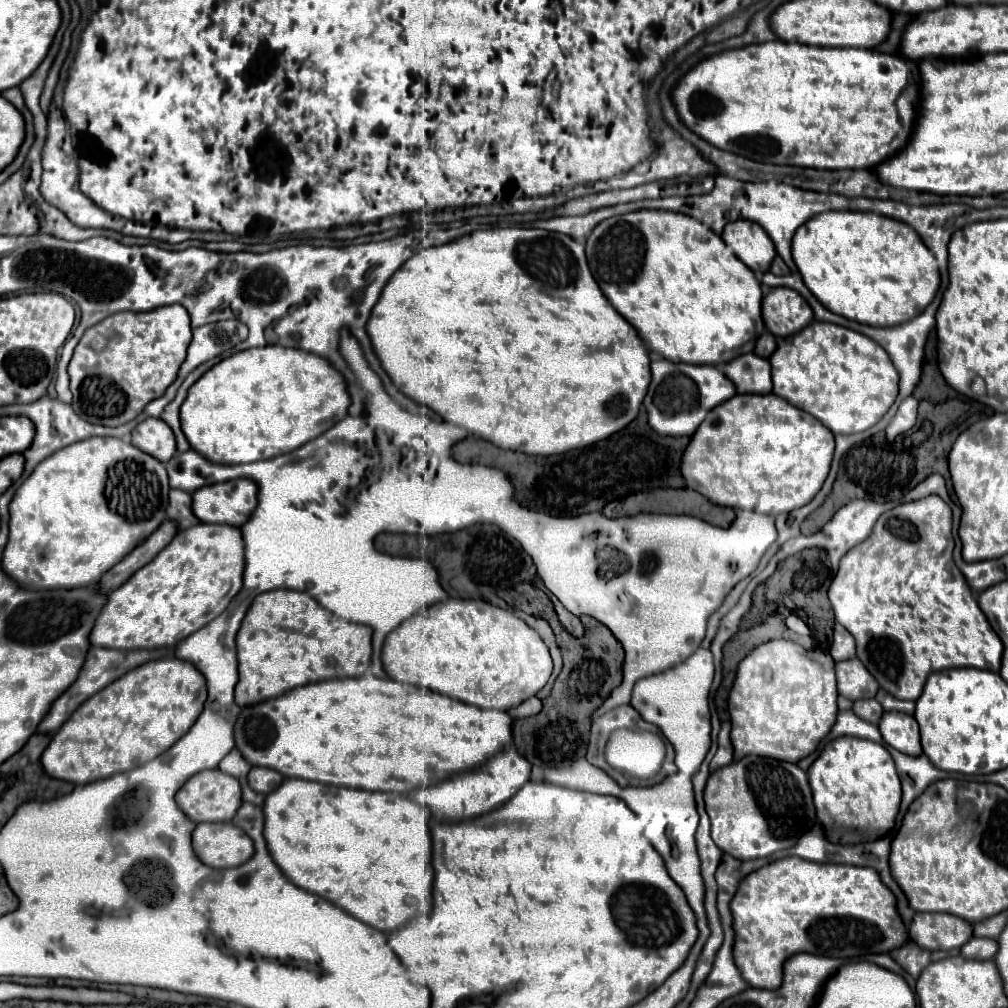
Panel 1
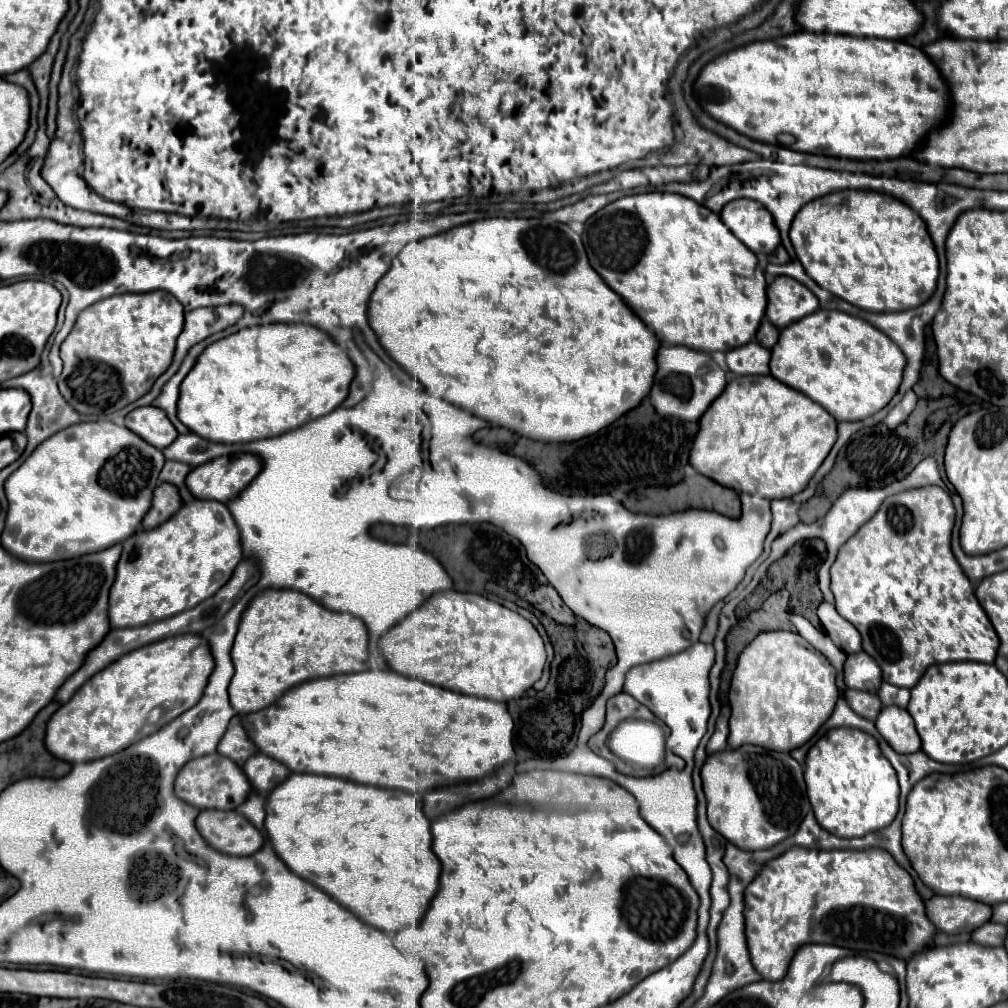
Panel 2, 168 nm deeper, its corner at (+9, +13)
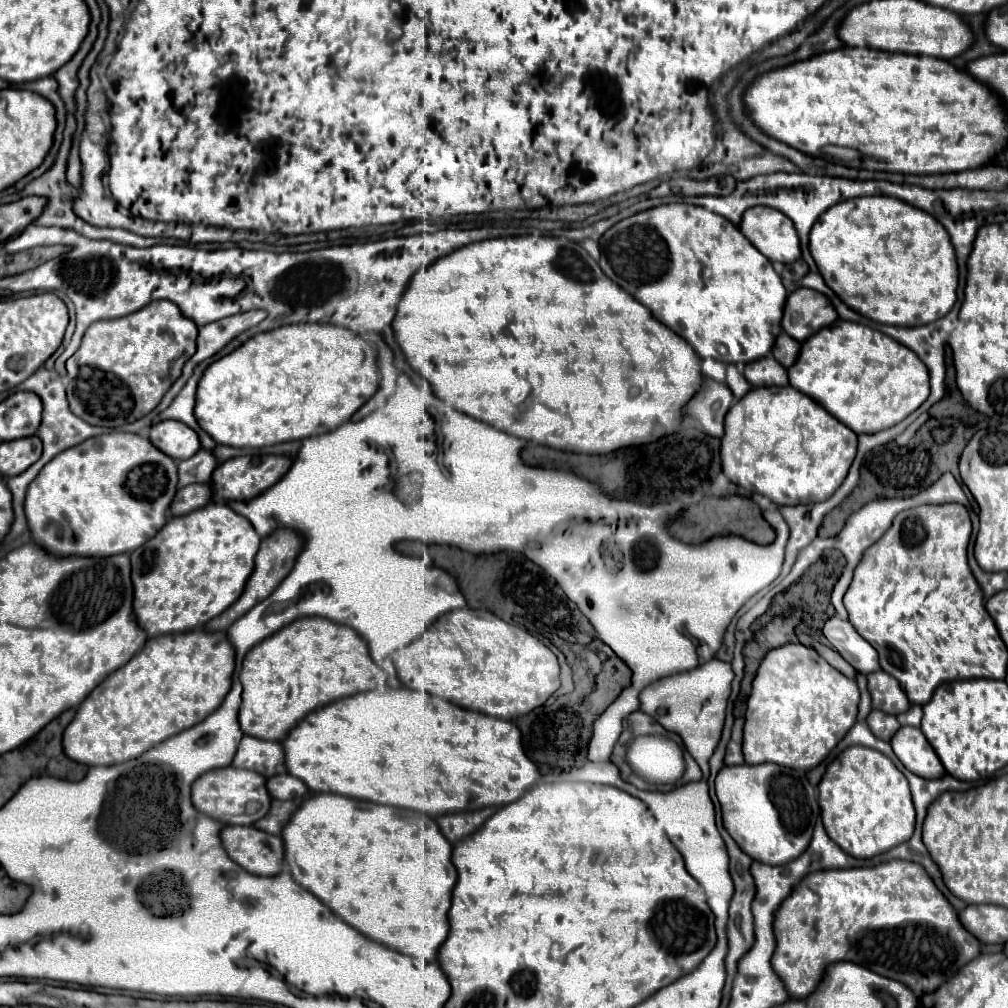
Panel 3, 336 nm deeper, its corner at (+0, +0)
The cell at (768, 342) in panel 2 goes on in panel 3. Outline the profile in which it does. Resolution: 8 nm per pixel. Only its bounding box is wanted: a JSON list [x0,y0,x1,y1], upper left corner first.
[772,333,800,369]

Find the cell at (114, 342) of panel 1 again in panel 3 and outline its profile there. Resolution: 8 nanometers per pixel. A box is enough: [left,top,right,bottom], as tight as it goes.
[66,301,196,429]

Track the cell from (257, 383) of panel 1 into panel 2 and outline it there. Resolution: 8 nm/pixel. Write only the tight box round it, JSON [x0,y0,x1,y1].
[177,324,355,444]

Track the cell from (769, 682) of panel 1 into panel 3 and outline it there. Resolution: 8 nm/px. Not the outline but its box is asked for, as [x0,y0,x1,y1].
[746,643,858,769]

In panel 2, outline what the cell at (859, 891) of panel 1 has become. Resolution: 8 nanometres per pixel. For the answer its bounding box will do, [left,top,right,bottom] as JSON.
[743,846,935,980]

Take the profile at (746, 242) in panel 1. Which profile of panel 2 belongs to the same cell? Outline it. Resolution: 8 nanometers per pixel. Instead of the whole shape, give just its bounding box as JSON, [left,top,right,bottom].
[721,200,779,254]

